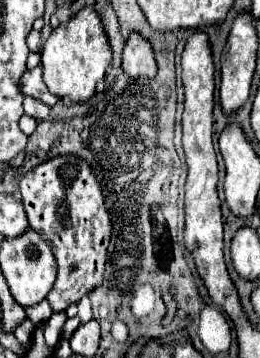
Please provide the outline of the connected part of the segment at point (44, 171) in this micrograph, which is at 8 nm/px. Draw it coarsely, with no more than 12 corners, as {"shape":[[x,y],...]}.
{"shape":[[86,160],[24,174],[32,230],[50,244],[62,312],[100,286],[112,222]]}

